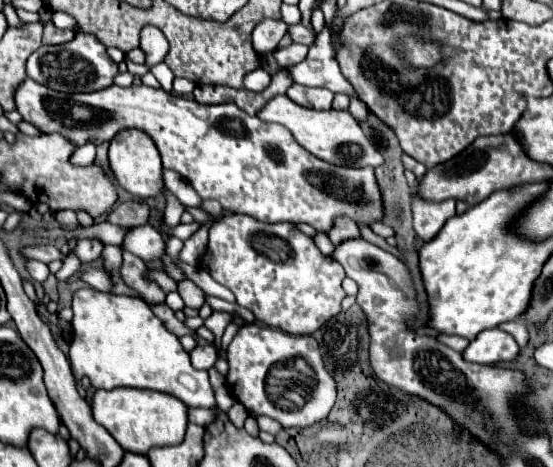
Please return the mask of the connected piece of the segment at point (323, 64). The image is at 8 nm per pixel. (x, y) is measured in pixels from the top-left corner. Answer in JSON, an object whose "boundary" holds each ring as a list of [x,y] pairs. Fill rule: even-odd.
{"boundary":[[[327,25],[321,31],[321,37],[317,37],[317,43],[309,47],[309,55],[301,63],[291,65],[285,71],[289,71],[293,83],[307,85],[307,87],[327,87],[333,93],[355,95],[353,87],[339,71]]]}

